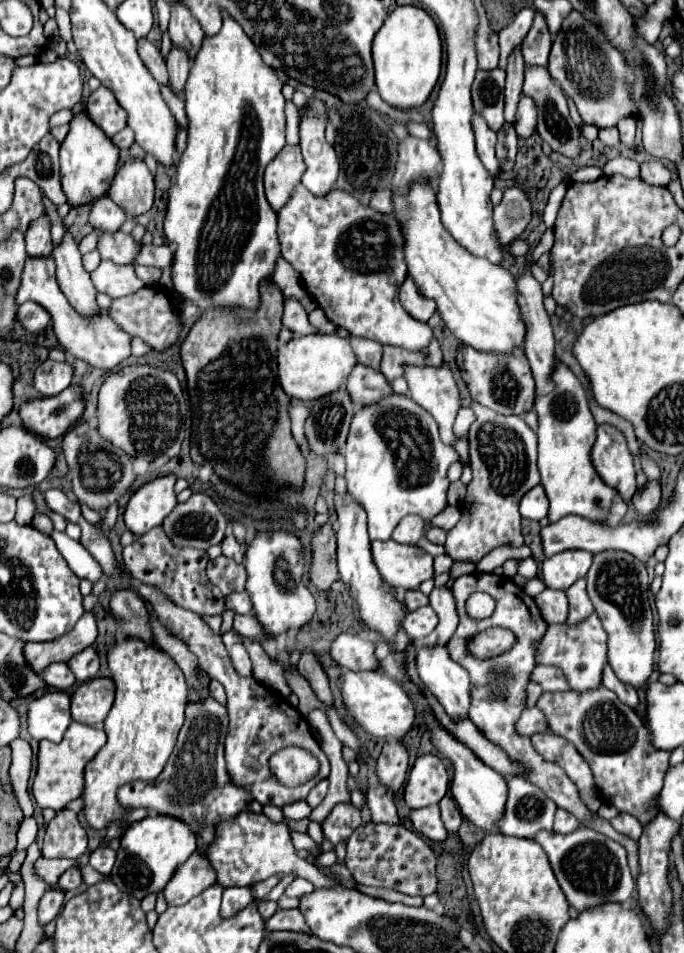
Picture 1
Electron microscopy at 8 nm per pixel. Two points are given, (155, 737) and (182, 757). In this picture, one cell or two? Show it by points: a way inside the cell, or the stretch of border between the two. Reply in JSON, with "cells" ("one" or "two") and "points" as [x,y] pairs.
{"cells":"two","points":[[149,782],[154,782],[158,779],[159,774],[163,772],[163,768],[167,765],[167,760],[170,760],[179,732],[185,721],[185,710]]}

